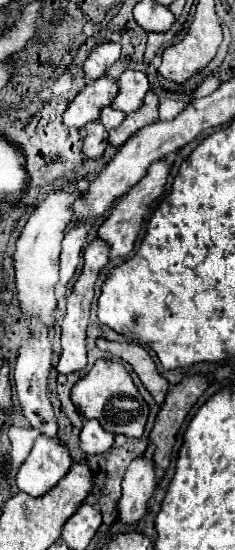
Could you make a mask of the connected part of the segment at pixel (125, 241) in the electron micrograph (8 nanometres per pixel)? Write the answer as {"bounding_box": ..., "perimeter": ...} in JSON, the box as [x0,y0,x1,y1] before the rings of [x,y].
{"bounding_box":[96,160,170,258],"perimeter":[[[158,160],[154,164],[150,164],[146,176],[132,186],[132,190],[128,190],[112,208],[110,216],[98,226],[96,230],[96,238],[106,242],[110,246],[110,258],[118,258],[118,256],[126,256],[132,252],[134,248],[134,242],[138,238],[138,232],[140,232],[140,226],[144,222],[144,216],[146,212],[150,212],[152,204],[162,196],[162,190],[164,190],[164,184],[166,184],[166,178],[168,178],[168,172],[170,172],[170,166],[164,162],[164,160]]]}

